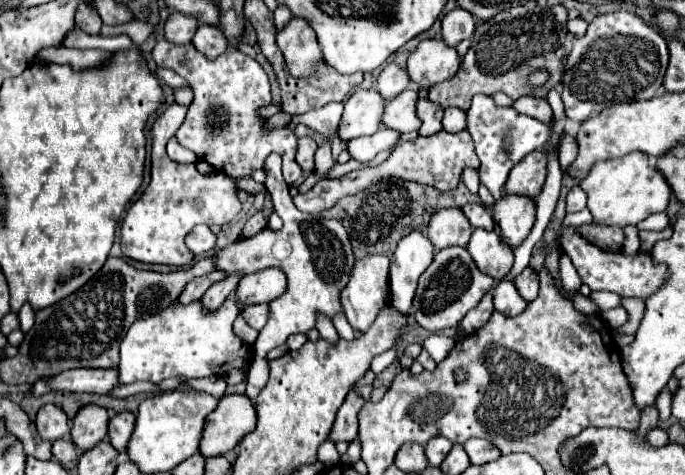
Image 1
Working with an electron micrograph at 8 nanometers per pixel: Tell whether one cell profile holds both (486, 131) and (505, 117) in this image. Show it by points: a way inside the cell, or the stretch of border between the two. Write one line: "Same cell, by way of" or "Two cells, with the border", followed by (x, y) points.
Same cell, by way of (498, 126)

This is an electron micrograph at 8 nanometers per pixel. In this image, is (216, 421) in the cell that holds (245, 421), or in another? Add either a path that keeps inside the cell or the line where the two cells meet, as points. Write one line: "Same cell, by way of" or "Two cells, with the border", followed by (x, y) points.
Same cell, by way of (231, 424)

